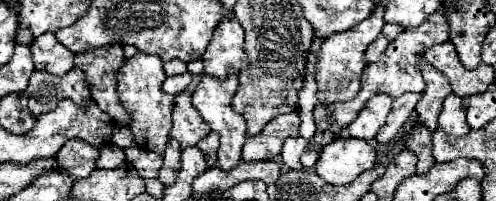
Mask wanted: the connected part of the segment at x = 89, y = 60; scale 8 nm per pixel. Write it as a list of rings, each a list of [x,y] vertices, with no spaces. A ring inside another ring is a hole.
[[[110,45],[76,55],[76,67],[84,69],[90,85],[92,99],[98,107],[108,113],[118,125],[132,125],[132,115],[124,109],[118,97],[118,71],[124,63],[124,51],[120,45]]]

